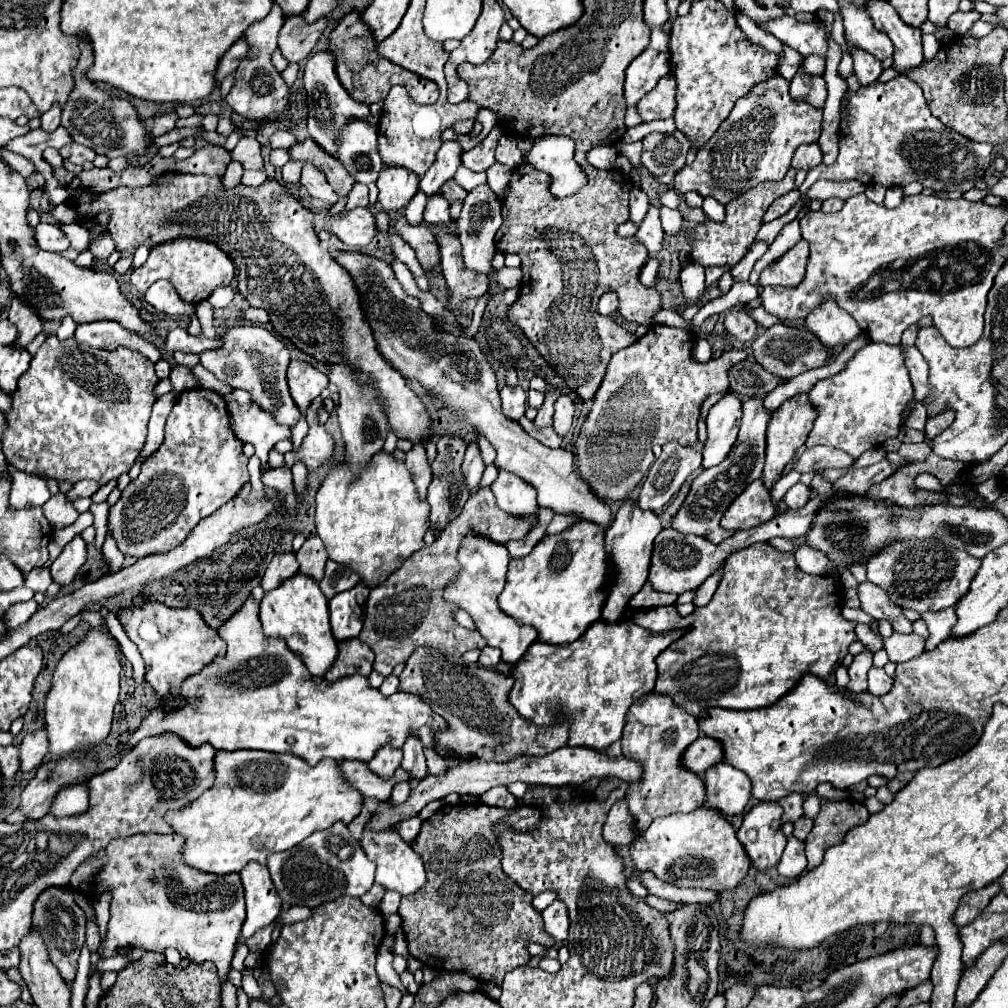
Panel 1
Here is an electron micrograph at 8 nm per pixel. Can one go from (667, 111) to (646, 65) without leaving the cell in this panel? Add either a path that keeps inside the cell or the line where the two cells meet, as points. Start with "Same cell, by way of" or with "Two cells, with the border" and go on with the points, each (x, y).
Two cells, with the border (636, 107), (639, 100), (645, 94), (651, 92), (663, 76), (671, 73)

